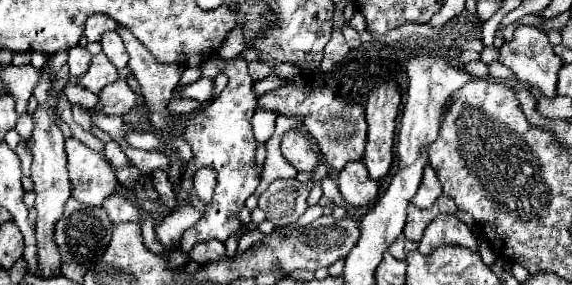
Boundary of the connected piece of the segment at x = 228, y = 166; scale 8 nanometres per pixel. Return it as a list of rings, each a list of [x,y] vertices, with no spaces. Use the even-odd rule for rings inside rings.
[[[236,57],[230,65],[224,67],[228,75],[228,85],[224,91],[208,105],[204,105],[202,113],[198,113],[194,119],[188,121],[184,129],[184,139],[192,147],[194,159],[188,161],[186,171],[182,175],[182,189],[188,193],[188,205],[200,211],[200,221],[184,231],[182,243],[178,249],[184,255],[190,255],[194,245],[206,243],[210,239],[218,239],[222,243],[228,241],[232,235],[242,235],[244,225],[238,219],[240,209],[244,207],[244,201],[256,191],[260,183],[260,169],[256,167],[256,141],[252,135],[250,119],[256,109],[256,95],[254,95],[254,81],[248,75],[248,63],[242,57]],[[198,167],[212,167],[218,173],[218,185],[214,189],[214,199],[210,203],[202,203],[196,195],[192,195],[192,177]]]

